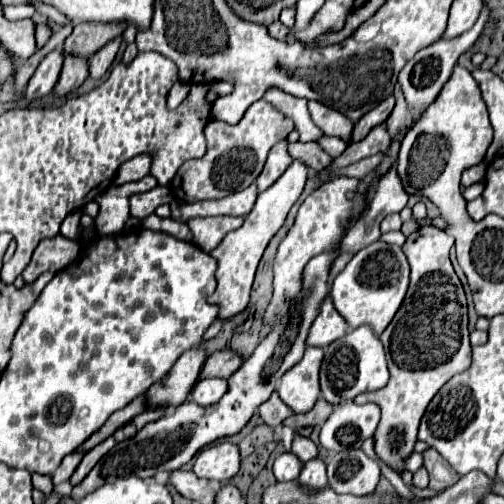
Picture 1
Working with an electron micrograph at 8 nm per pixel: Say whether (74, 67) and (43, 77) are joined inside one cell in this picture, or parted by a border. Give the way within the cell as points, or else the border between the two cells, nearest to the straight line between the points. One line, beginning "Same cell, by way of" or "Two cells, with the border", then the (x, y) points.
Two cells, with the border (52, 93), (52, 90), (54, 89), (54, 86), (56, 85), (58, 78), (60, 77), (60, 72), (62, 71), (65, 58)

